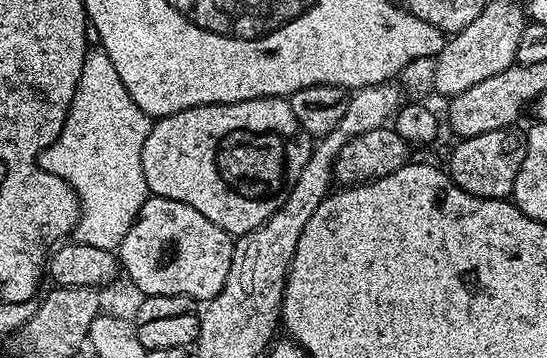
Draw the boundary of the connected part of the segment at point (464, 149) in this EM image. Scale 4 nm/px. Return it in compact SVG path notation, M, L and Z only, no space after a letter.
M515 127L490 130L490 134L466 136L448 156L446 171L452 181L466 194L474 194L483 200L508 200L514 190L514 178L522 170L522 158L526 158L526 136Z

